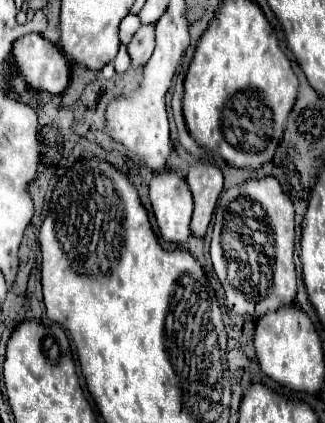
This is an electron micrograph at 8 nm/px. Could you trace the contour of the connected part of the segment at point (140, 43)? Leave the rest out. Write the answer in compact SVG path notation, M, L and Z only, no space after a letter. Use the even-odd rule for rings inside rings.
M153 25L141 27L135 33L133 41L127 45L127 53L131 57L131 67L145 65L149 61L149 55L153 53L153 47L155 47L155 43L153 43Z

